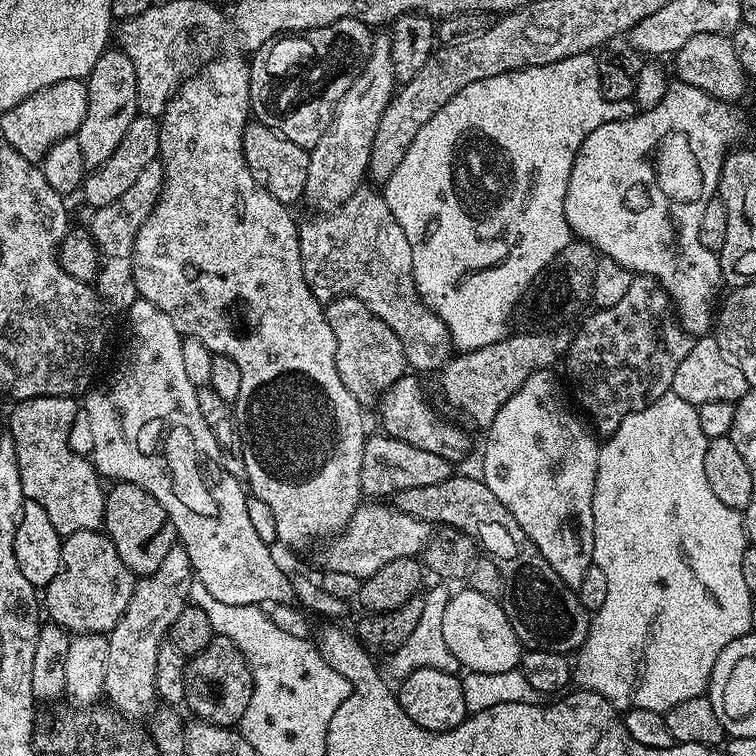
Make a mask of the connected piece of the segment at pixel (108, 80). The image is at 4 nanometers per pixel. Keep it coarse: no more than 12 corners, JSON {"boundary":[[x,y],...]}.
{"boundary":[[109,47],[86,77],[76,131],[85,169],[102,166],[138,115],[134,62]]}

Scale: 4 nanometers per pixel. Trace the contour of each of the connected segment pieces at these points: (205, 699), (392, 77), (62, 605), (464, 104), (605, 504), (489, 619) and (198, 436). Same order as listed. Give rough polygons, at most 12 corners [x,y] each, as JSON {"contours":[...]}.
{"contours":[[[228,637],[189,659],[196,720],[239,725],[252,667]],[[392,41],[370,58],[308,153],[305,197],[358,190],[398,81]],[[103,530],[63,537],[42,592],[51,623],[107,634],[132,571]],[[583,52],[458,90],[382,195],[460,352],[574,239]],[[698,414],[599,445],[577,689],[698,698],[753,631]],[[464,586],[442,614],[461,669],[520,667],[522,645],[499,599]],[[126,309],[82,400],[101,477],[158,498],[230,606],[293,603],[222,466],[180,331]]]}

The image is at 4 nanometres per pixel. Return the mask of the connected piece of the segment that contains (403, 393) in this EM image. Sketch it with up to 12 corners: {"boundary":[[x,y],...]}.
{"boundary":[[419,375],[383,393],[383,431],[459,462],[468,436],[424,401]]}

